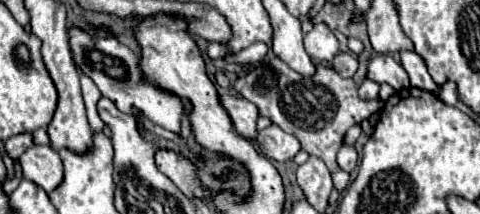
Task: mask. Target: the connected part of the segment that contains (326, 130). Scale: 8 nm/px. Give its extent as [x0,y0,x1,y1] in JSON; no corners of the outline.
[233,57,381,193]

